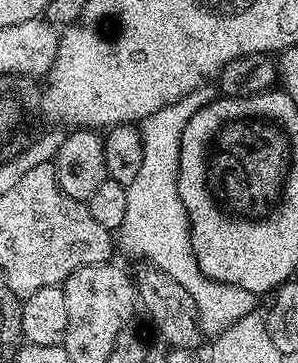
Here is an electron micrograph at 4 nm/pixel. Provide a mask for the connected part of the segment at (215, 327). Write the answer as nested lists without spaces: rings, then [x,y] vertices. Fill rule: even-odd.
[[[207,86],[205,88],[197,88],[192,90],[192,94],[188,94],[184,98],[180,98],[180,102],[172,102],[172,106],[164,106],[164,110],[156,110],[156,114],[148,114],[148,118],[144,118],[140,122],[140,131],[142,141],[144,142],[144,162],[140,165],[140,171],[136,173],[136,179],[131,184],[126,185],[126,193],[128,194],[128,207],[124,214],[124,222],[120,229],[120,248],[123,253],[128,250],[128,238],[130,238],[130,248],[138,248],[138,250],[146,250],[146,254],[156,254],[162,252],[164,254],[182,254],[182,280],[184,286],[188,286],[188,294],[192,294],[192,298],[198,307],[198,318],[202,322],[203,333],[207,337],[213,338],[219,336],[224,330],[228,330],[228,326],[232,326],[236,322],[240,322],[240,318],[244,318],[249,312],[255,311],[259,307],[259,293],[249,292],[248,290],[240,290],[231,284],[221,284],[218,280],[209,280],[200,270],[200,266],[196,262],[196,254],[192,250],[192,242],[190,241],[190,223],[186,217],[184,210],[184,202],[180,202],[180,194],[178,193],[178,167],[180,166],[180,140],[184,126],[188,126],[188,118],[192,118],[192,114],[196,114],[196,110],[200,110],[204,105],[209,104],[211,100],[219,99],[220,93],[217,87]],[[184,272],[190,272],[192,280],[186,280]]]

